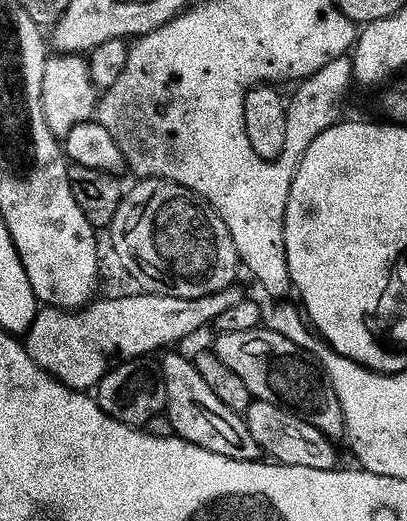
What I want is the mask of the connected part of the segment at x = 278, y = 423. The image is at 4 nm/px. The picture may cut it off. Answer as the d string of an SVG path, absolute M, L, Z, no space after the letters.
M252 399L243 412L246 427L257 441L260 449L280 465L291 465L305 468L336 469L335 446L332 439L327 438L313 424L309 424L298 414L284 409L279 403Z

